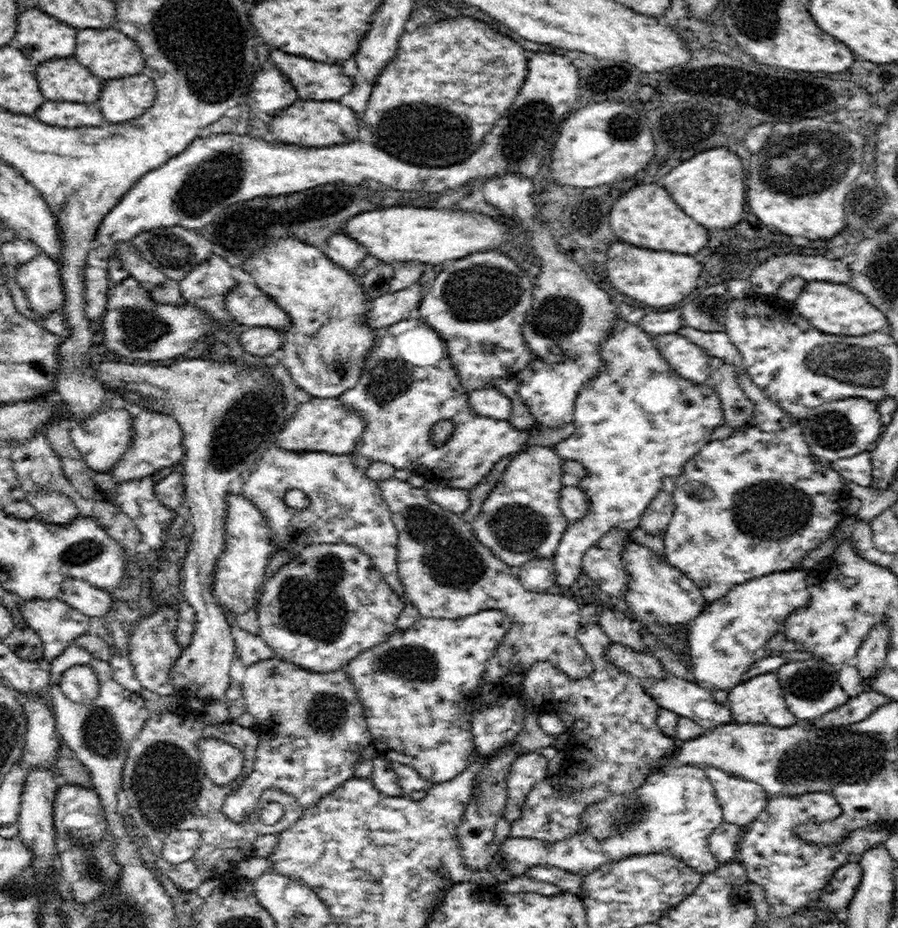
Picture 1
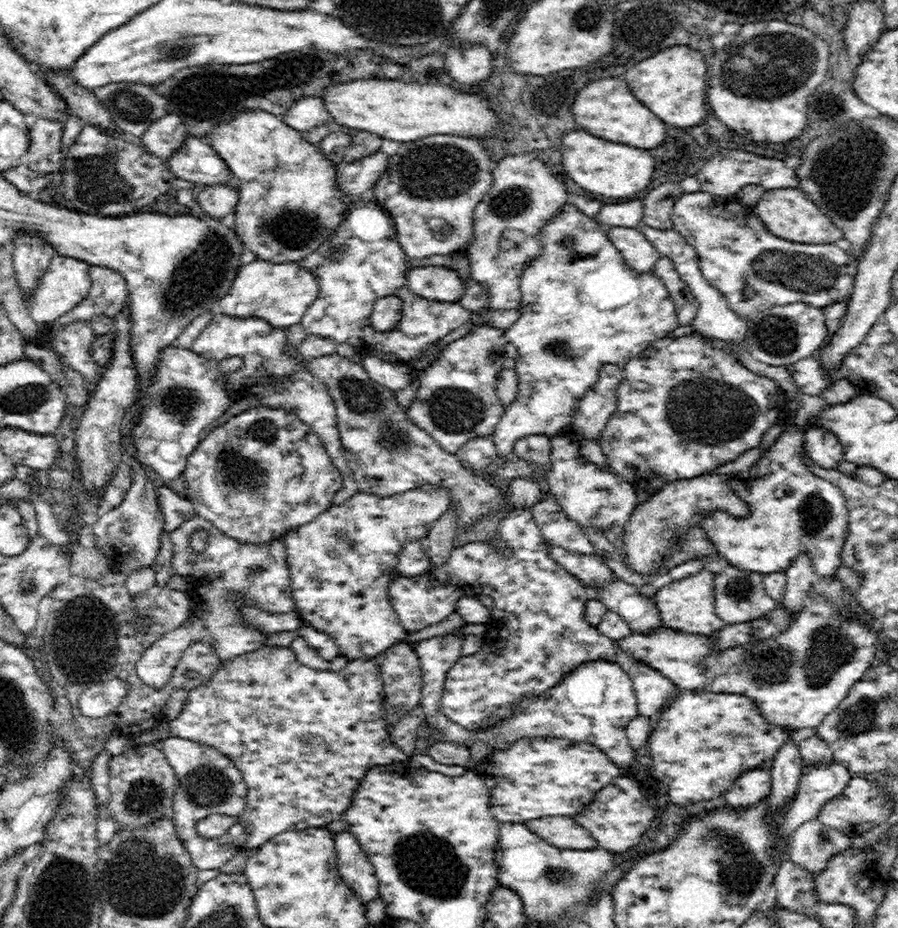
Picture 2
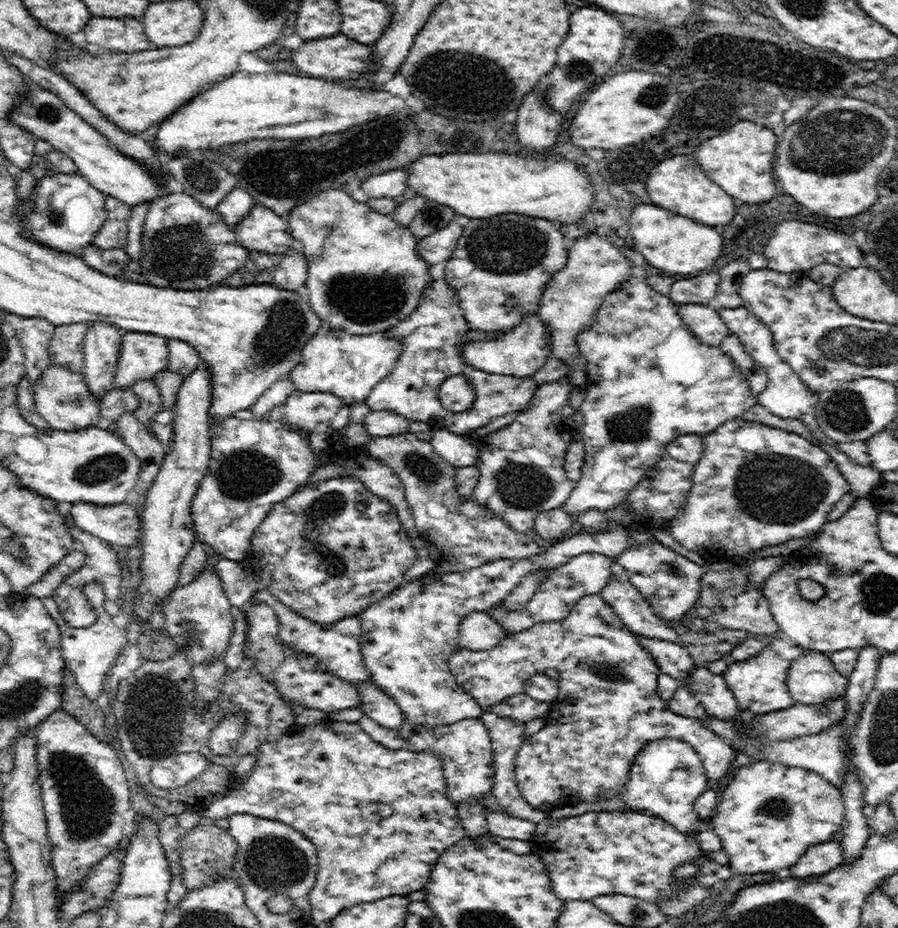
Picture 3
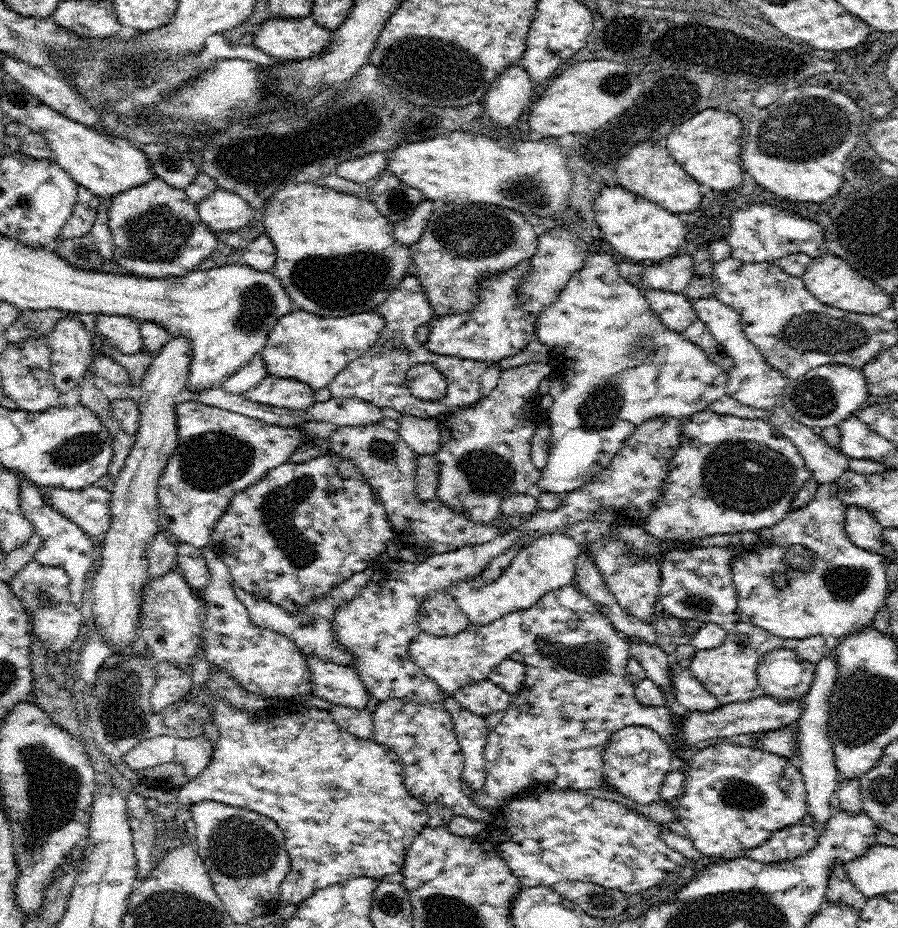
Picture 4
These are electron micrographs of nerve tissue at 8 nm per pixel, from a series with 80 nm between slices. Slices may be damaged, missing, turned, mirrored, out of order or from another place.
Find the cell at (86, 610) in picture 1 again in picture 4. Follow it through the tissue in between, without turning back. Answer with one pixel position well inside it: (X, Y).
(91, 509)

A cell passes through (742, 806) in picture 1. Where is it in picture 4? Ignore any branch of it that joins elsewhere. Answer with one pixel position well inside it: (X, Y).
(577, 694)

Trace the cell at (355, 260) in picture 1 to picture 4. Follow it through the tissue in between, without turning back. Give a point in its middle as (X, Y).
(360, 170)

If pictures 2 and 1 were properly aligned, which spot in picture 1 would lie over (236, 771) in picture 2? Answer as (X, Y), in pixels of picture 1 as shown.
(327, 905)

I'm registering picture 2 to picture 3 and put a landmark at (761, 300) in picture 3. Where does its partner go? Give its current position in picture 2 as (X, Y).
(691, 223)

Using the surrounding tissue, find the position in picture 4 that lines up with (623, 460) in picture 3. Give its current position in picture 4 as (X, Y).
(590, 447)

